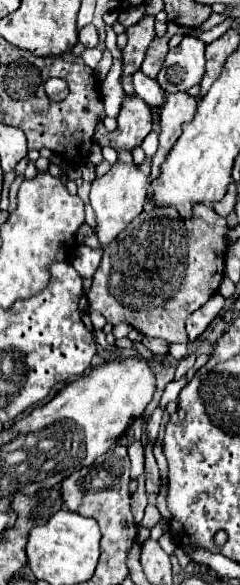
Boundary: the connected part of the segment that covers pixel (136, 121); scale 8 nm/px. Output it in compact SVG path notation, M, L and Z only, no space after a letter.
M127 96L121 102L121 110L117 116L117 130L108 132L100 124L100 130L96 130L93 141L101 147L109 146L119 150L133 150L135 146L141 146L143 138L153 130L153 112L151 106L141 100L139 96Z

